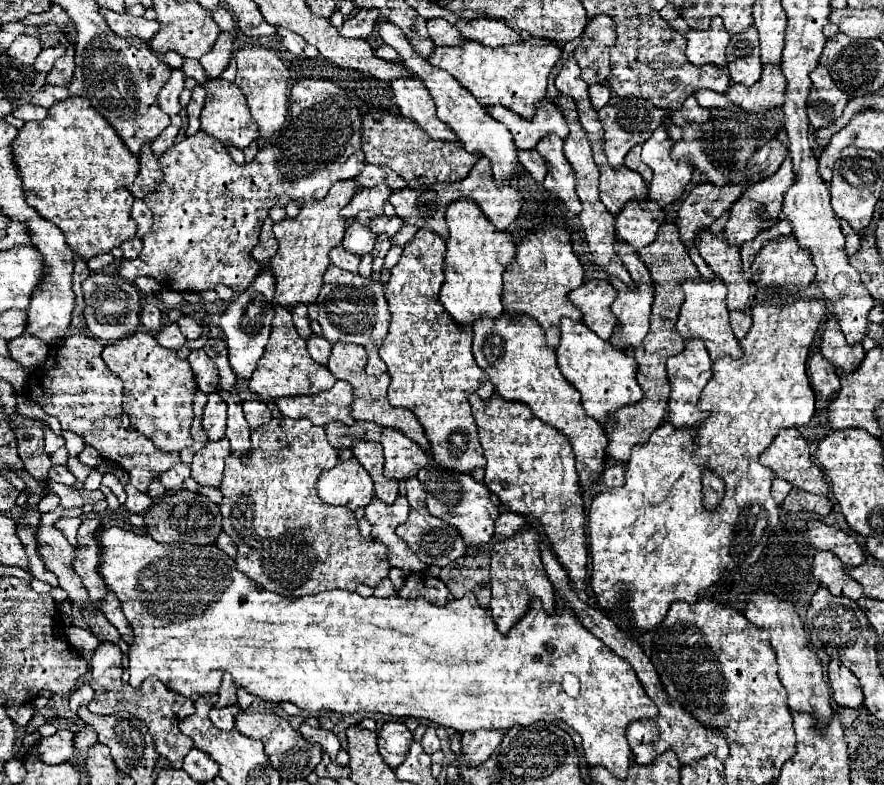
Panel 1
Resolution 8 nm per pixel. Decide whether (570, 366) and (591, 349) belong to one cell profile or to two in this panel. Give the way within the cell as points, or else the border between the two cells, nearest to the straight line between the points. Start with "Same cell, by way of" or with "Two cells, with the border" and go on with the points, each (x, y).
Same cell, by way of (580, 349)

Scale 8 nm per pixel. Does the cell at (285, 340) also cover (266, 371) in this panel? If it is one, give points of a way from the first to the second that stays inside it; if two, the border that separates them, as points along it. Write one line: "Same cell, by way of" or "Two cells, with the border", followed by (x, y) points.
Same cell, by way of (274, 361), (274, 374), (266, 372)

